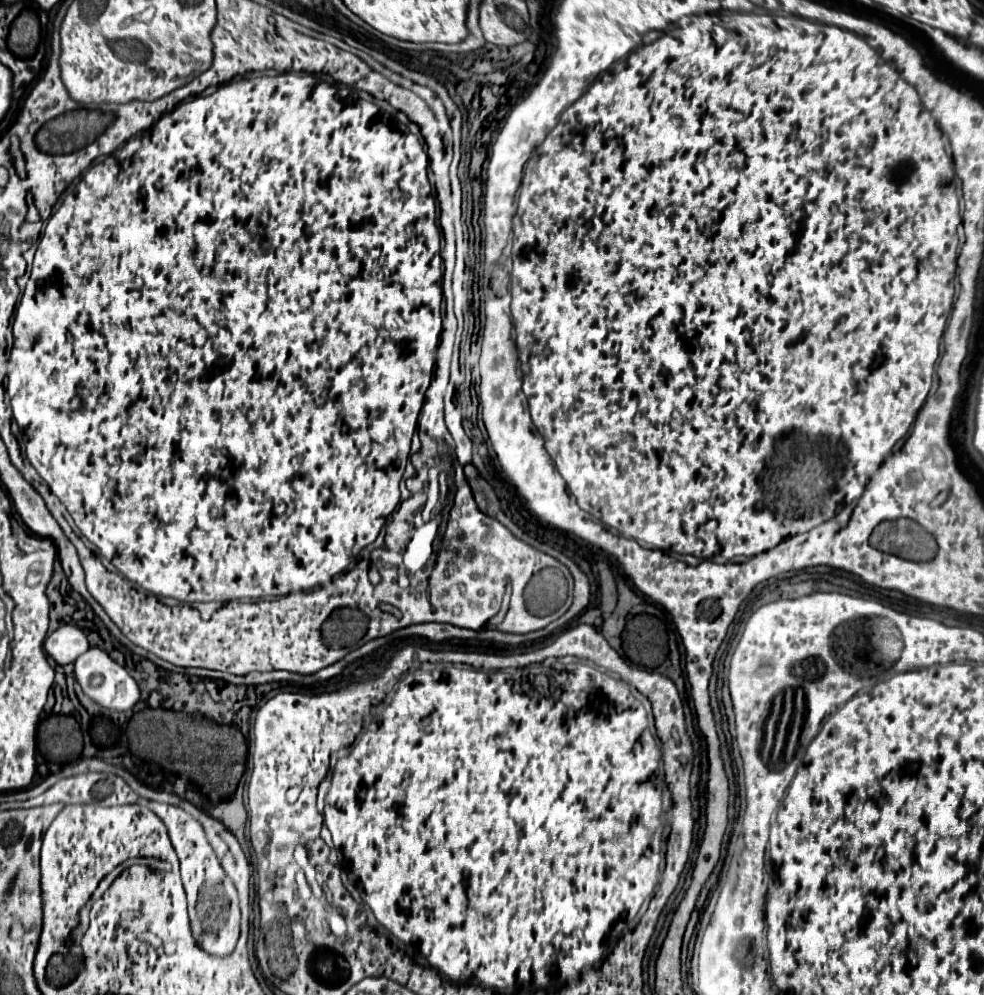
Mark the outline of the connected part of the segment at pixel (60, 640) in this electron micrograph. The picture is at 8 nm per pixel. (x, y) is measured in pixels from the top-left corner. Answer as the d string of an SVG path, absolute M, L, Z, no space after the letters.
M64 625L46 637L44 649L58 665L68 665L88 649L88 639L78 627Z

